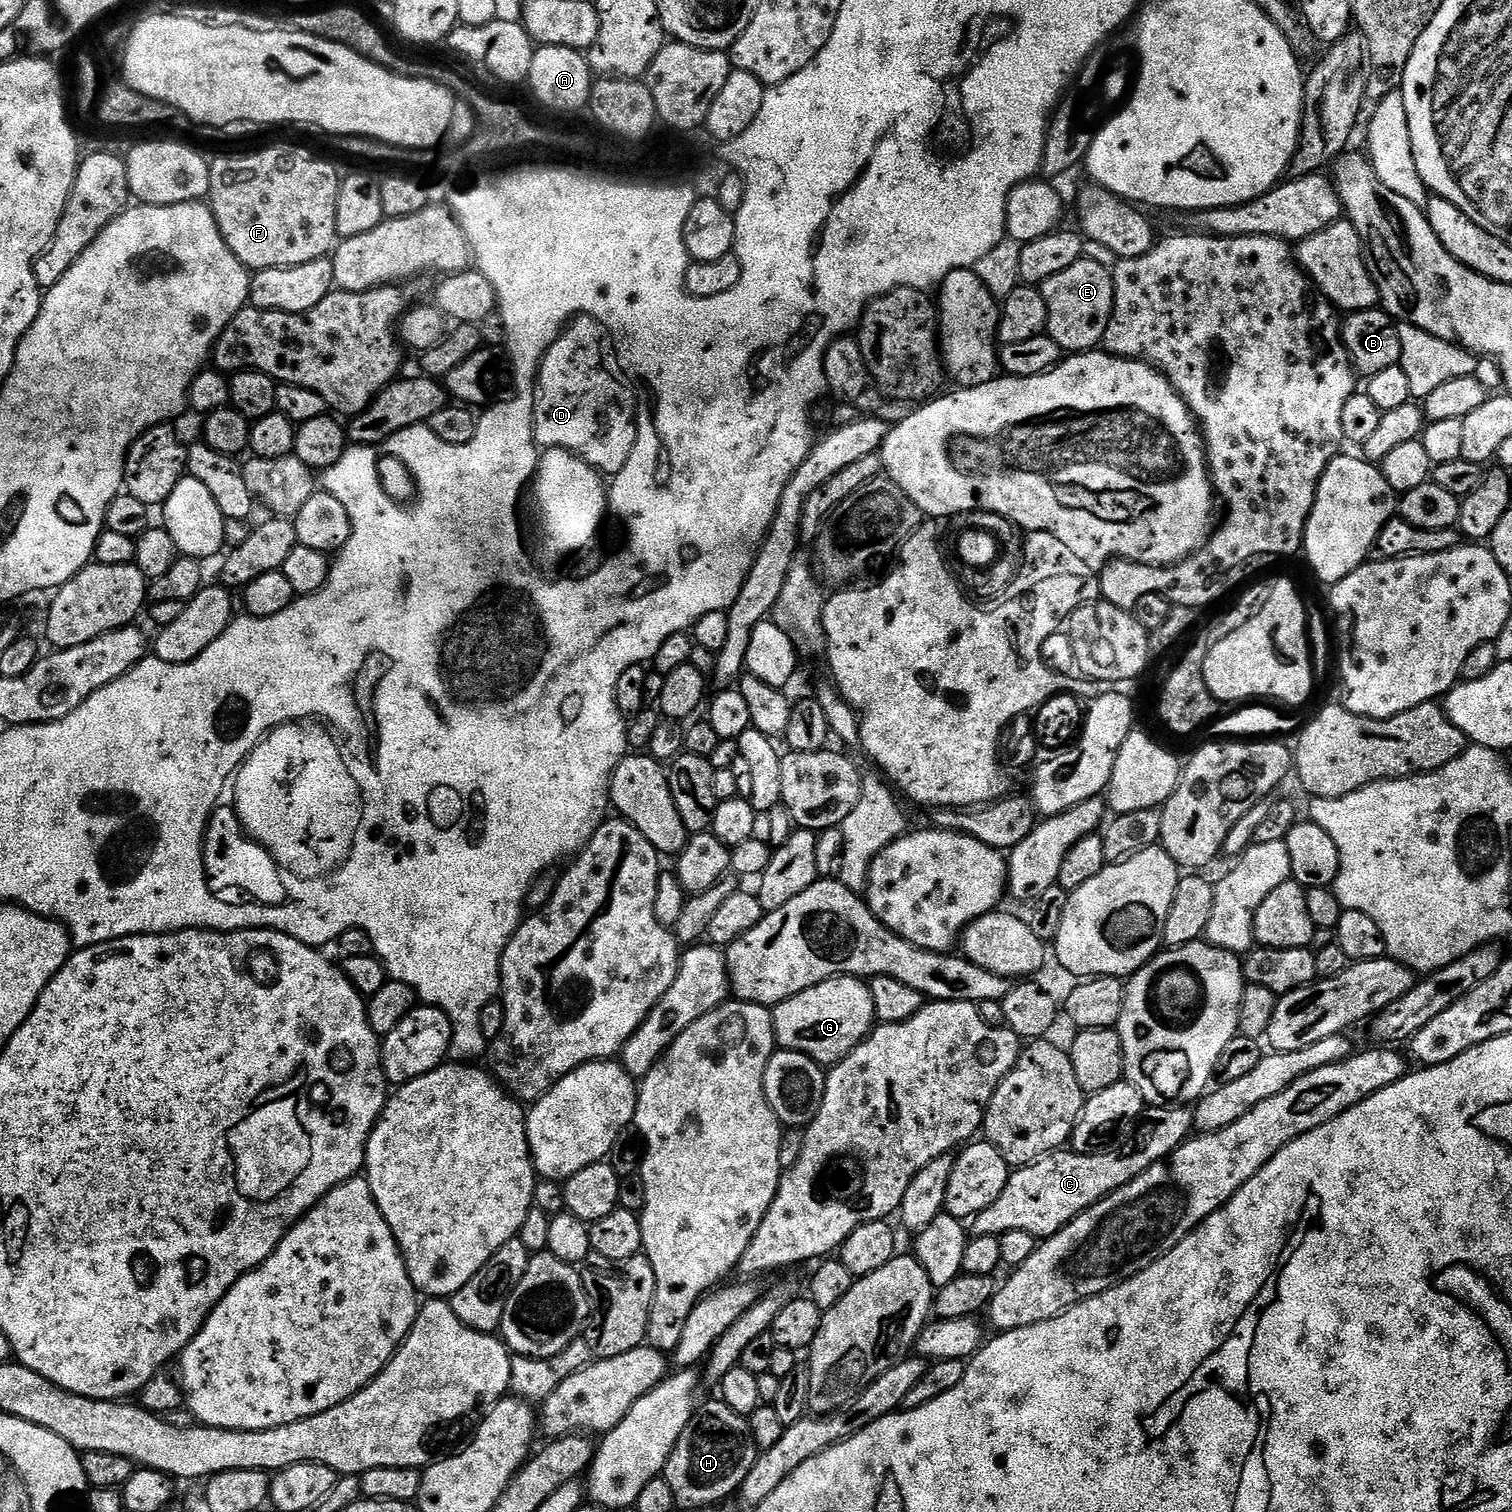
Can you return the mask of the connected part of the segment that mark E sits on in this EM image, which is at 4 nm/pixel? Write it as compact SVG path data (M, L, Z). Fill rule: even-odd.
M1081 258L1074 266L1062 270L1062 274L1054 274L1054 278L1044 281L1042 291L1048 311L1047 335L1058 342L1060 349L1068 354L1079 354L1101 347L1114 306L1114 282L1109 269Z

